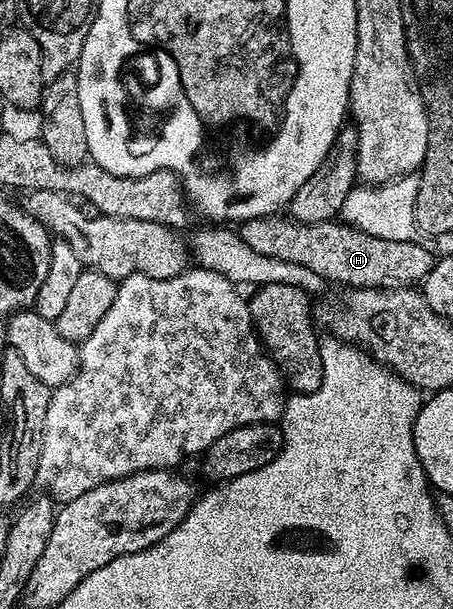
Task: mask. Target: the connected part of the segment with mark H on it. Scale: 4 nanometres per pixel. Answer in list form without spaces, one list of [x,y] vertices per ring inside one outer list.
[[[285,214],[265,215],[255,219],[247,219],[237,228],[237,233],[244,241],[244,245],[251,246],[258,253],[266,257],[276,257],[285,263],[295,263],[305,267],[313,276],[323,275],[334,283],[343,283],[343,288],[356,287],[414,287],[421,284],[423,279],[433,269],[436,255],[433,255],[422,243],[414,243],[410,237],[395,237],[393,239],[380,239],[376,235],[369,235],[363,231],[356,231],[353,227],[342,221],[329,223],[298,223]]]

